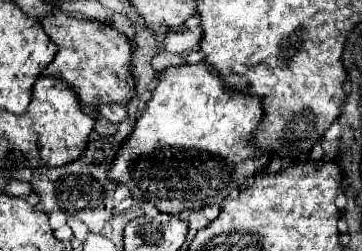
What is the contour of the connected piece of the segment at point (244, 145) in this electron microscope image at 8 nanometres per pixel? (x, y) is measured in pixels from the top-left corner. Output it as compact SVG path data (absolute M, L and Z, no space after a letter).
M206 63L168 67L158 75L152 99L146 103L146 109L138 117L124 147L116 153L108 169L108 179L126 185L132 199L152 203L160 213L178 215L186 209L196 211L206 205L222 205L226 197L248 185L258 167L264 169L268 165L268 153L252 143L252 135L262 115L262 103L258 97L246 97L228 89L228 85L216 77L216 71Z

